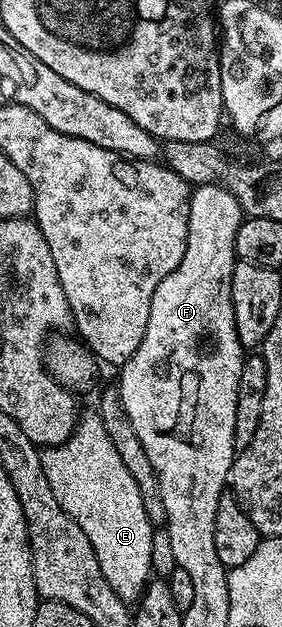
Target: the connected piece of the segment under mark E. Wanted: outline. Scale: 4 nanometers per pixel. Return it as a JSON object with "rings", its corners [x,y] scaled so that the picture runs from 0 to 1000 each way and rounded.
{"rings":[[[294,659],[241,703],[209,711],[160,713],[145,726],[156,759],[199,789],[199,799],[241,823],[255,823],[255,829],[270,829],[270,836],[284,836],[284,842],[298,842],[298,855],[312,855],[312,868],[326,868],[326,880],[340,880],[355,912],[369,912],[369,925],[383,925],[397,944],[411,944],[433,960],[486,962],[539,922],[539,855],[553,839],[532,829],[521,796],[507,794],[482,766],[468,766],[468,753],[454,753],[411,721],[355,660]]]}

